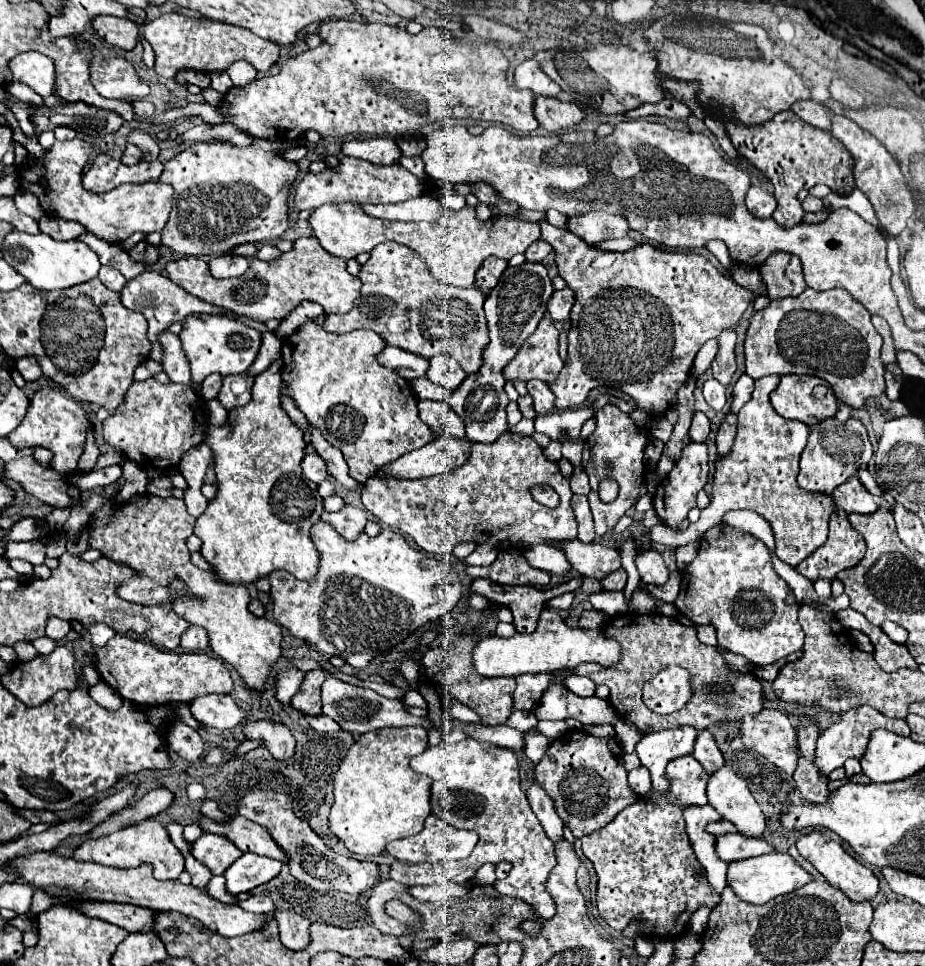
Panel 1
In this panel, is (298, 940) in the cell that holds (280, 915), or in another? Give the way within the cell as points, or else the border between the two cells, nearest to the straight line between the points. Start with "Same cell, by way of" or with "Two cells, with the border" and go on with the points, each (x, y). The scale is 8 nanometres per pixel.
Same cell, by way of (292, 943)

